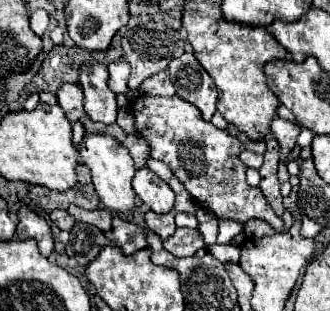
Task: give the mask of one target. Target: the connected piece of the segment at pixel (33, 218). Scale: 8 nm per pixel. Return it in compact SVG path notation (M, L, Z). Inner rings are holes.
M21 207L19 209L19 223L17 223L17 237L19 239L37 239L39 243L39 251L49 257L53 251L53 235L51 235L51 227L49 223L37 215L35 211L31 211L29 207Z

